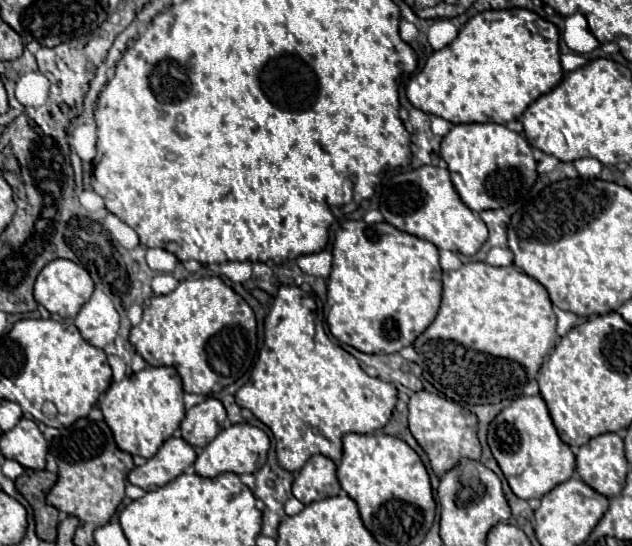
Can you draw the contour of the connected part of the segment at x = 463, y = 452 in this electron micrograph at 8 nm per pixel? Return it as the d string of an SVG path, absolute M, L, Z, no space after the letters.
M422 390L422 392L416 392L410 398L408 412L410 412L408 414L410 432L418 440L418 444L424 448L424 452L428 454L432 470L438 476L456 468L462 458L480 460L482 446L480 446L480 440L478 440L478 434L476 434L478 418L468 408L460 406L454 400L448 400L448 398L442 398L442 396L436 396L436 394Z

